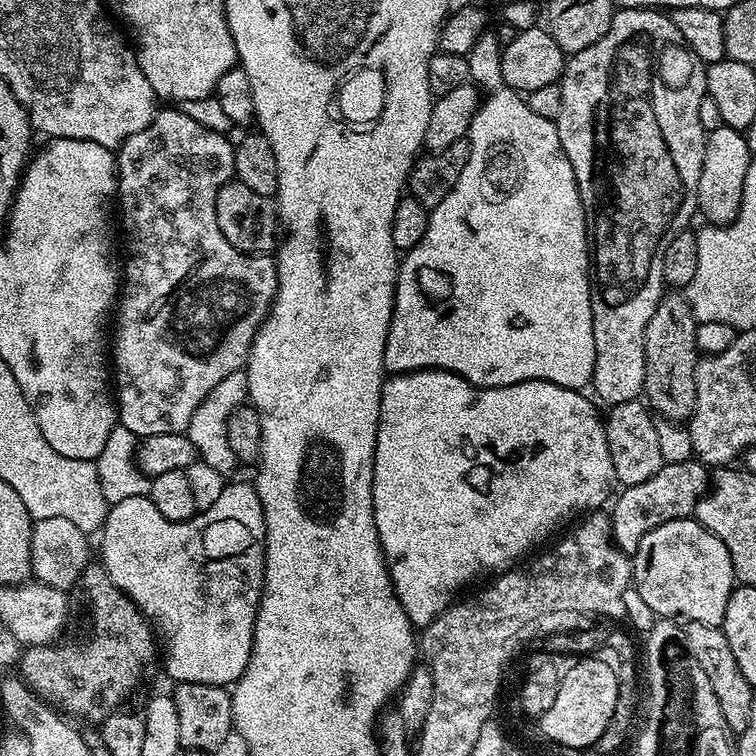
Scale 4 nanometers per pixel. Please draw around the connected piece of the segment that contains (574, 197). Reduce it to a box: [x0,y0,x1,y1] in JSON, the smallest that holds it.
[384,86,596,390]

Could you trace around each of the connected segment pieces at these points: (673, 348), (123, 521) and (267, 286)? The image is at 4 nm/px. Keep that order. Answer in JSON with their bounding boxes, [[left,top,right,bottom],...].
[[644,290,696,422],[100,483,266,686],[110,106,276,438]]

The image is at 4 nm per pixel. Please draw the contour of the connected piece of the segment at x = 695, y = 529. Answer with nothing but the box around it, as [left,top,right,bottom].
[631,518,734,627]

